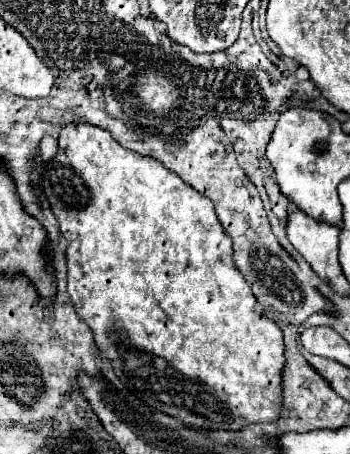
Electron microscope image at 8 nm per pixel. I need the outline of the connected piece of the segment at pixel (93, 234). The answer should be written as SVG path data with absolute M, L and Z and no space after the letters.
M66 124L60 130L58 152L42 172L42 190L46 200L50 202L52 212L56 214L60 234L68 242L66 264L68 264L68 294L72 298L72 304L80 320L84 320L90 326L98 350L110 360L114 374L132 394L136 394L144 404L168 416L174 416L188 426L196 426L204 430L242 430L248 424L276 422L280 418L282 370L284 370L282 330L272 318L268 318L260 310L250 290L250 284L236 268L232 260L234 254L232 238L222 228L214 212L214 204L206 196L200 196L194 188L188 188L174 172L164 168L158 160L122 148L110 136L110 132L96 128L92 124Z

